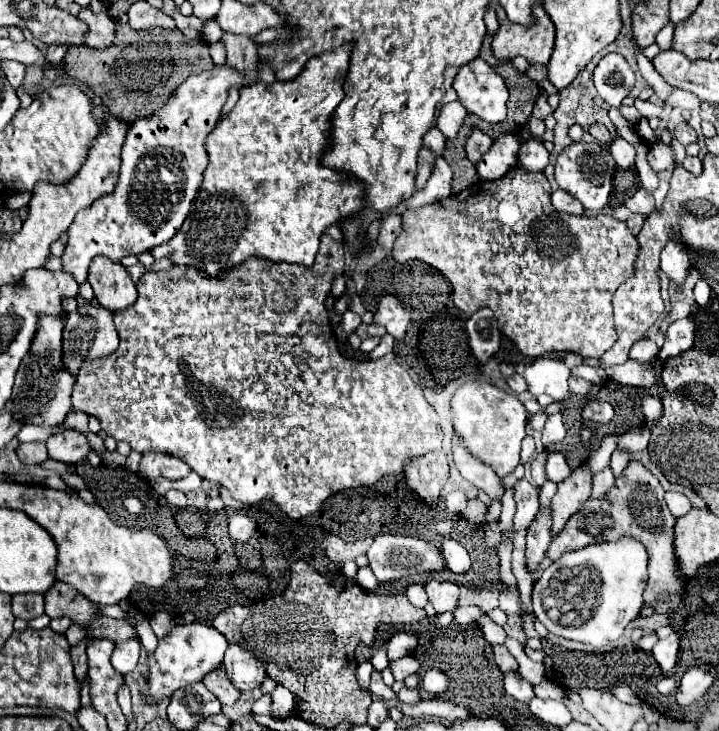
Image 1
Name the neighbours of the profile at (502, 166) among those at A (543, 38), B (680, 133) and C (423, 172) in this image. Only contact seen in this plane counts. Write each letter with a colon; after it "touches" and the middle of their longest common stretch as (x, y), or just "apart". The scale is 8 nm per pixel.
A: apart
B: apart
C: apart

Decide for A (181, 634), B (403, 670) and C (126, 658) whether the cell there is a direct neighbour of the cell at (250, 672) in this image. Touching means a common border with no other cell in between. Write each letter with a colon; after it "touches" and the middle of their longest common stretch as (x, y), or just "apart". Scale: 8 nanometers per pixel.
A: touches (224, 656)
B: apart
C: apart

